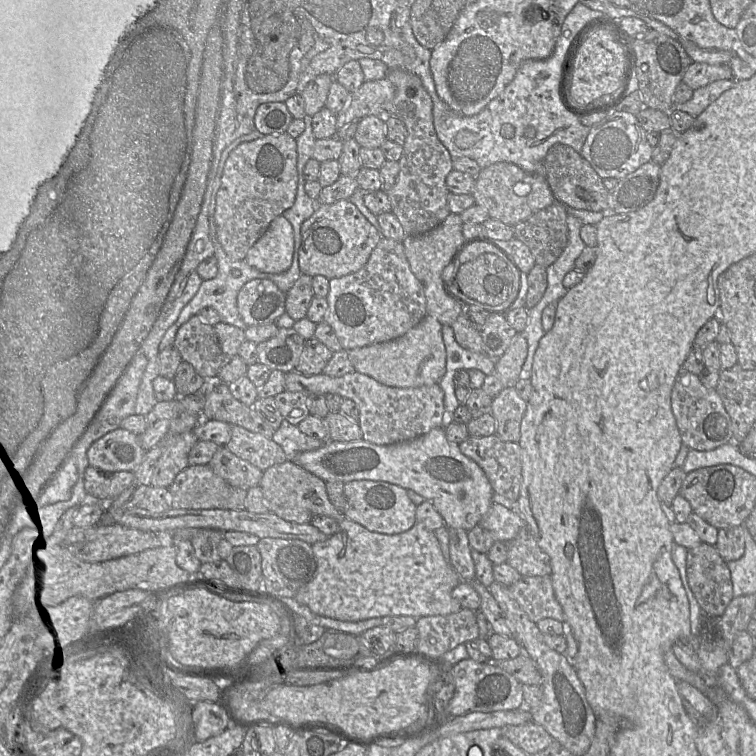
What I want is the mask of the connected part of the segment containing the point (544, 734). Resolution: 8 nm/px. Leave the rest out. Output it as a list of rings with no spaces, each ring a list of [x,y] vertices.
[[[535,722],[506,727],[504,736],[527,755],[546,749],[554,741],[552,736]]]

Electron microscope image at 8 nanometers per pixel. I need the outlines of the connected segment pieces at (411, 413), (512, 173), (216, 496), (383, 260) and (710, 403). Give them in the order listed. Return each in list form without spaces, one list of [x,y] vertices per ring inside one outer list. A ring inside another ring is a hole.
[[[296,371],[285,374],[285,390],[304,394],[338,394],[343,398],[352,399],[359,408],[358,424],[362,430],[362,439],[376,445],[391,445],[412,440],[425,435],[433,428],[441,427],[444,415],[444,392],[439,383],[412,388],[391,387],[379,383],[368,375],[357,371],[341,377],[331,377],[324,373],[305,376]]]
[[[497,162],[482,168],[475,177],[472,197],[475,204],[487,210],[490,218],[510,226],[515,226],[555,202],[545,176],[526,172],[509,162]]]
[[[209,464],[187,466],[168,490],[173,508],[245,509],[247,490],[230,485]]]
[[[381,238],[367,263],[357,272],[329,280],[325,322],[334,330],[342,350],[396,339],[415,327],[427,315],[423,286],[411,271],[402,241]]]
[[[680,371],[671,392],[671,408],[682,442],[690,449],[710,451],[733,442],[731,419],[719,394],[716,389],[705,387],[699,376]]]

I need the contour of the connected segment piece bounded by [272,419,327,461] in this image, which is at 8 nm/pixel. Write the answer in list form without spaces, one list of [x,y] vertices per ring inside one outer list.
[[[285,419],[274,431],[272,439],[281,446],[289,461],[295,460],[300,453],[318,449],[327,442],[309,437]]]

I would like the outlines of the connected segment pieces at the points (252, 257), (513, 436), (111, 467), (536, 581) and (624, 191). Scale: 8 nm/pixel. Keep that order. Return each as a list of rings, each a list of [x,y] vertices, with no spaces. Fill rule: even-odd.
[[[281,215],[271,222],[266,232],[249,249],[244,260],[259,271],[277,274],[290,268],[293,253],[293,227]]]
[[[506,387],[495,396],[490,405],[490,413],[496,421],[495,435],[506,442],[519,442],[520,424],[526,407],[527,403],[515,387]]]
[[[121,427],[96,440],[87,451],[89,465],[105,473],[133,472],[145,454],[140,436]]]
[[[549,576],[521,577],[507,587],[510,596],[535,623],[544,618],[565,622]]]
[[[649,161],[620,179],[609,191],[609,208],[603,212],[604,216],[629,213],[646,206],[656,194],[660,172],[661,165]]]

